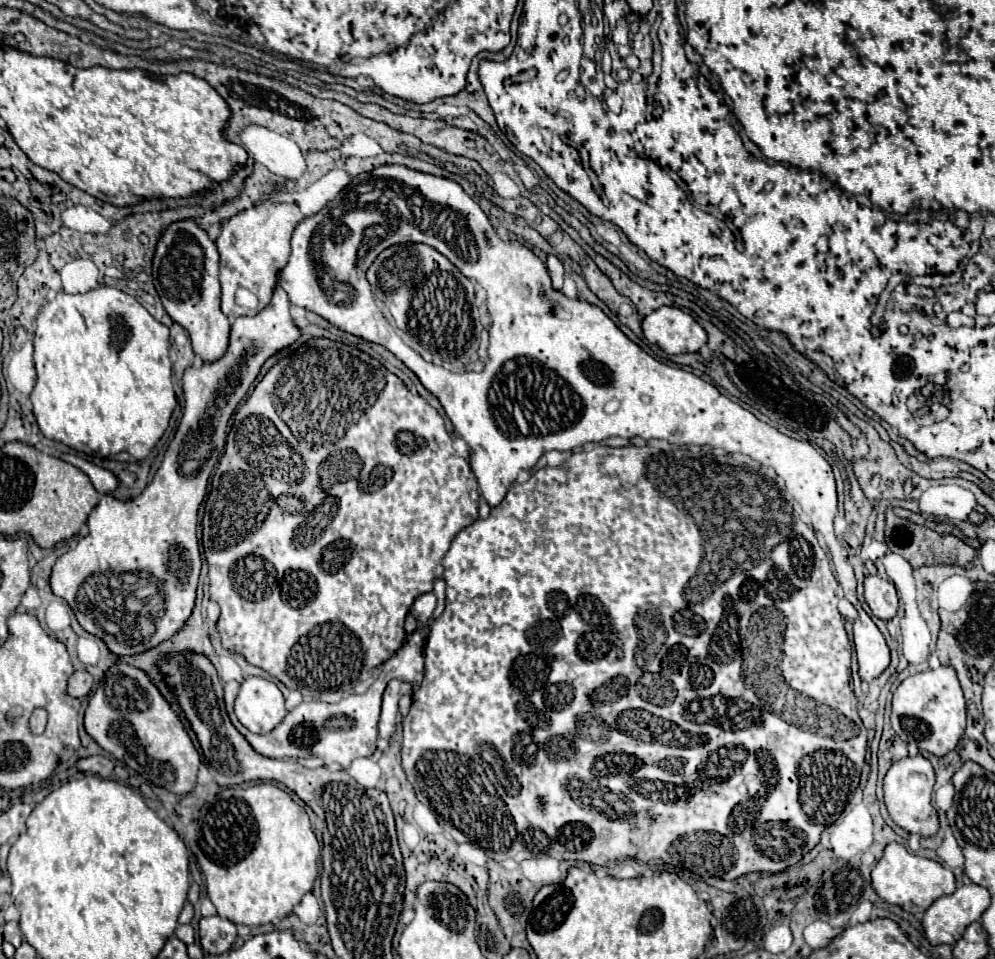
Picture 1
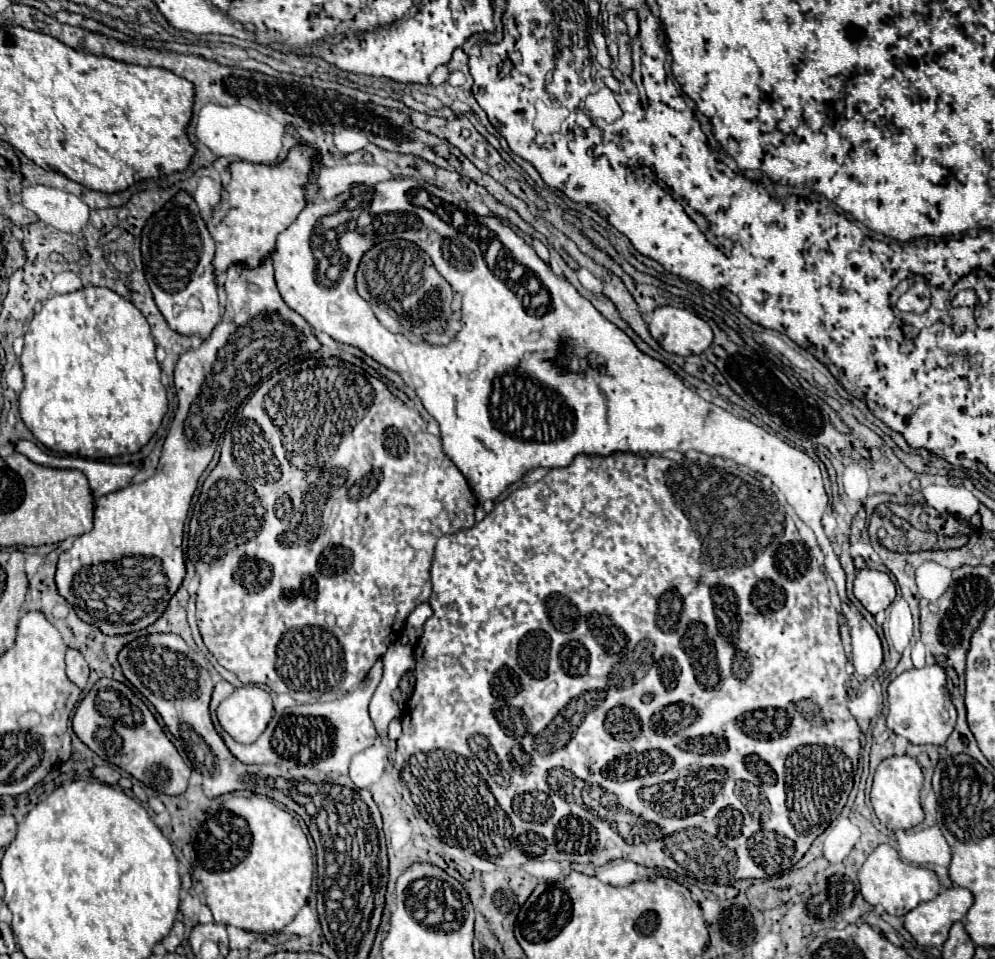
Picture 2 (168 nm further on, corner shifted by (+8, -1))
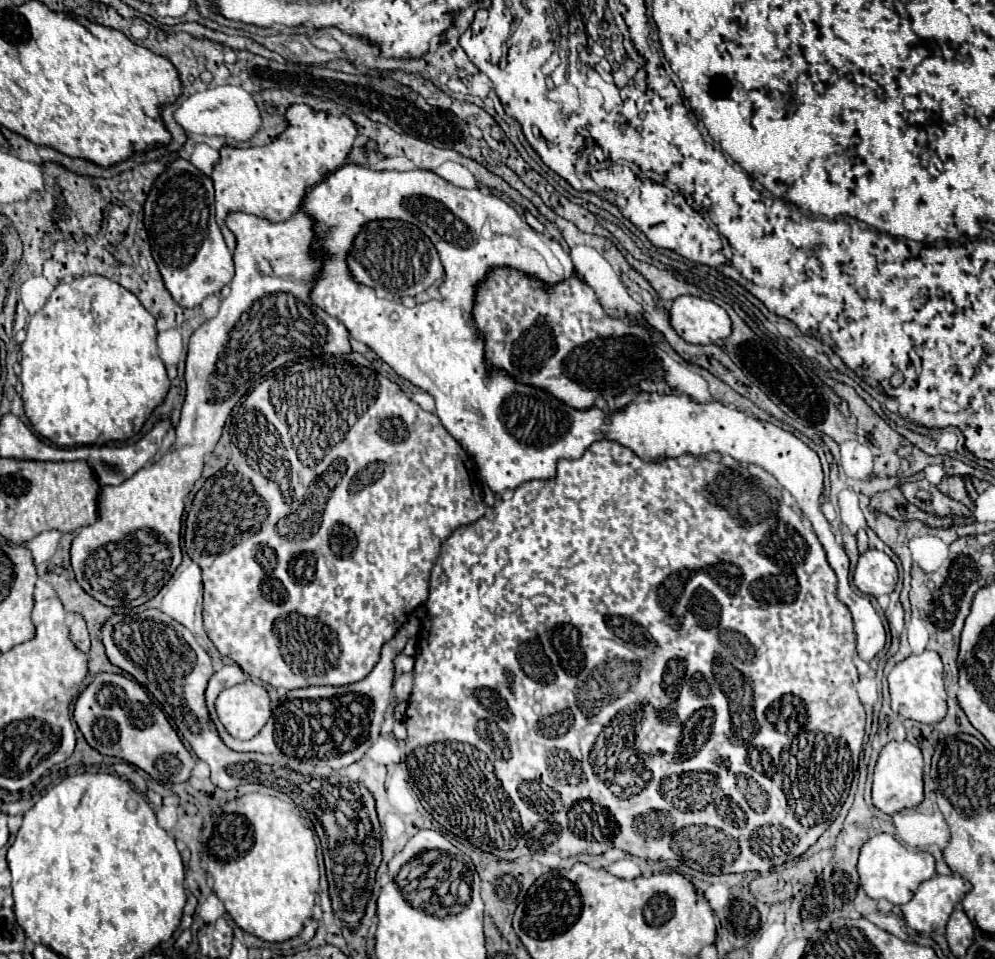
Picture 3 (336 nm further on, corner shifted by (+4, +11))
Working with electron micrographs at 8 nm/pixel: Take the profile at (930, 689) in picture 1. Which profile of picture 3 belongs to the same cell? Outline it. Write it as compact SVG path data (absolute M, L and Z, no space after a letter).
M924 651L920 655L910 655L896 663L888 675L888 687L892 697L892 709L906 719L920 723L938 723L946 715L946 691L942 661L936 651Z

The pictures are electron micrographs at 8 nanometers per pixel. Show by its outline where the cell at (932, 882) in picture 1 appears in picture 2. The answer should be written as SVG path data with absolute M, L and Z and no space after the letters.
M878 845L860 869L860 891L870 905L882 905L890 915L904 917L908 911L924 901L932 901L940 893L942 885L932 869L904 863L890 845Z

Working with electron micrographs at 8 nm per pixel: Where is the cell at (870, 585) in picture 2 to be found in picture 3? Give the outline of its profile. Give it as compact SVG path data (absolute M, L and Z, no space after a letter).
M868 549L860 555L854 569L854 585L866 595L888 595L894 591L898 571L894 561L878 549Z

